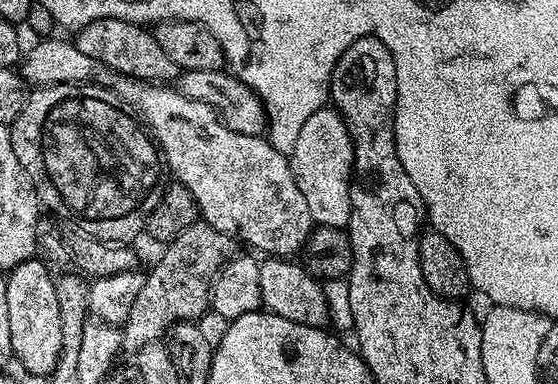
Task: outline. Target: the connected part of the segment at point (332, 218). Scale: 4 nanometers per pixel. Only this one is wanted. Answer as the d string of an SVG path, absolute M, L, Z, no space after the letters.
M323 108L315 112L303 124L299 132L299 140L295 140L295 148L288 155L289 166L293 169L295 184L299 184L299 192L303 192L303 200L307 200L307 212L311 212L317 226L348 227L351 216L351 200L349 188L353 180L353 137L349 135L347 124L341 119L341 113L332 108Z

